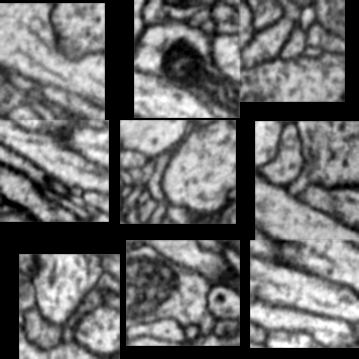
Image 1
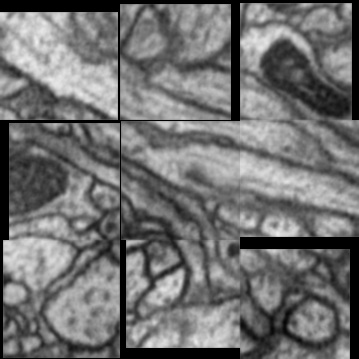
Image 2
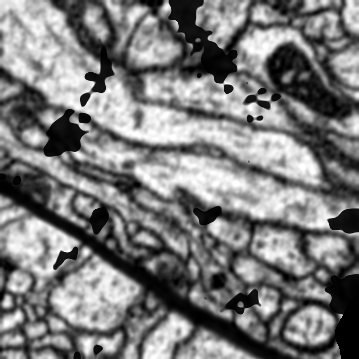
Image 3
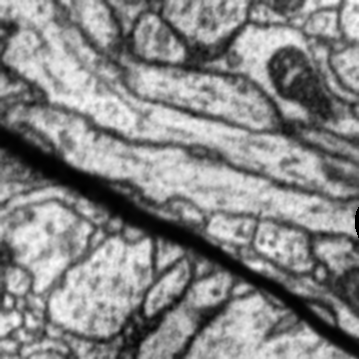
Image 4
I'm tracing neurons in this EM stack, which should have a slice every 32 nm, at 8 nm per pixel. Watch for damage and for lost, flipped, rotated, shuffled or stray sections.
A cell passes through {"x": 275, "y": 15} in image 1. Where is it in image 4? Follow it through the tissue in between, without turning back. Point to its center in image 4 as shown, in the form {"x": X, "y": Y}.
{"x": 168, "y": 251}

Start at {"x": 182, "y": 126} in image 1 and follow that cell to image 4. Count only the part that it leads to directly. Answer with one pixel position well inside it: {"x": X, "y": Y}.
{"x": 47, "y": 237}

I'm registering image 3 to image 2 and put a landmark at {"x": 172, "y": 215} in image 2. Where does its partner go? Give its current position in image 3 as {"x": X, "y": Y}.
{"x": 162, "y": 229}

